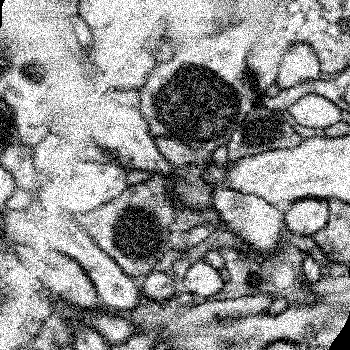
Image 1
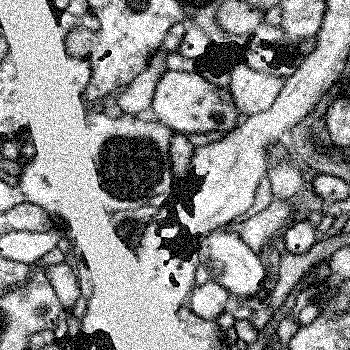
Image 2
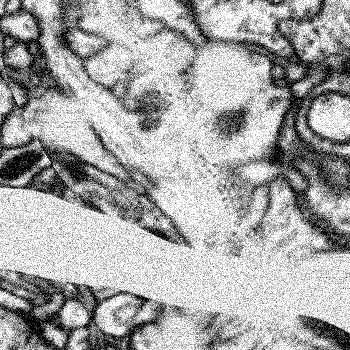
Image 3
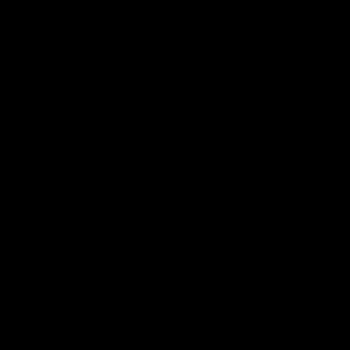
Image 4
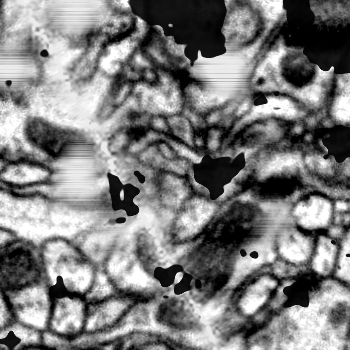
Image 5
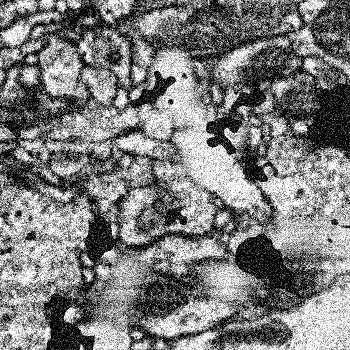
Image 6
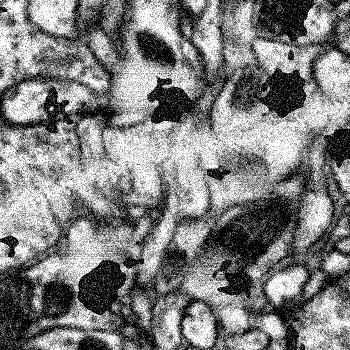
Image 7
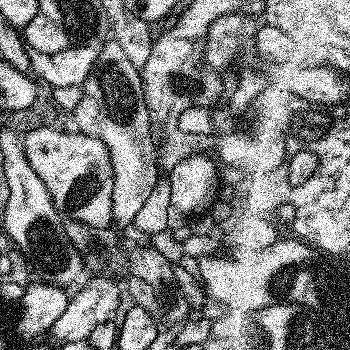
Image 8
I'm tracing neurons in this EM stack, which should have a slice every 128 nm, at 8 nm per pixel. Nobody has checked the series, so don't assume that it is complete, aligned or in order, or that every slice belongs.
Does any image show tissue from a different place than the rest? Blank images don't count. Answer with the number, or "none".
6

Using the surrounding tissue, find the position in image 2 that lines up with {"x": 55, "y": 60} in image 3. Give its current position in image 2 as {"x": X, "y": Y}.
{"x": 322, "y": 83}

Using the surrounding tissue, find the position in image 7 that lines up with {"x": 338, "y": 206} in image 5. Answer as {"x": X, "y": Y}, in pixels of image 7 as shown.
{"x": 188, "y": 349}

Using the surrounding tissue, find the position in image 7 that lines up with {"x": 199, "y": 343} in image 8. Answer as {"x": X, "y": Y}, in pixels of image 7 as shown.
{"x": 138, "y": 336}

